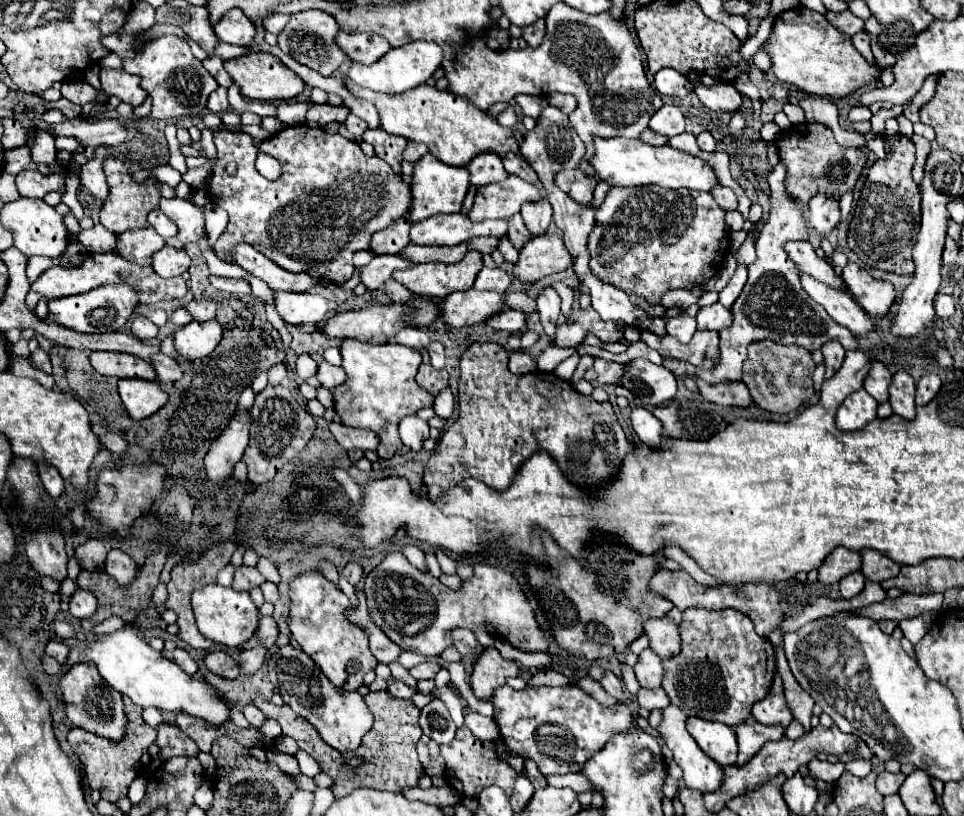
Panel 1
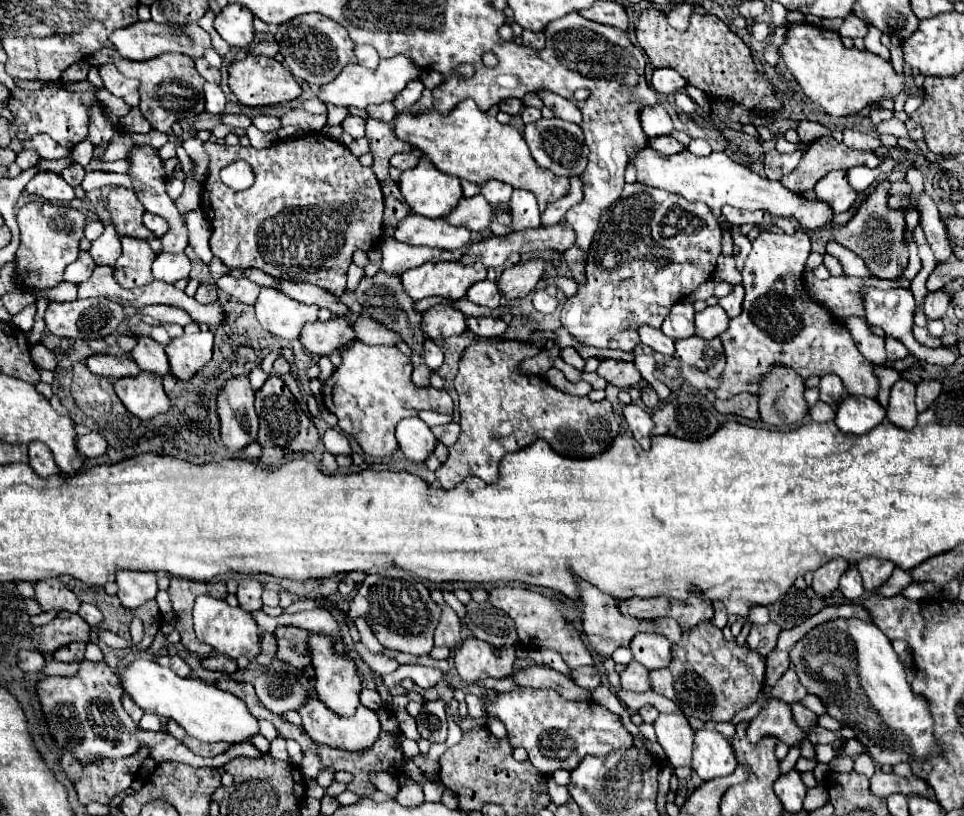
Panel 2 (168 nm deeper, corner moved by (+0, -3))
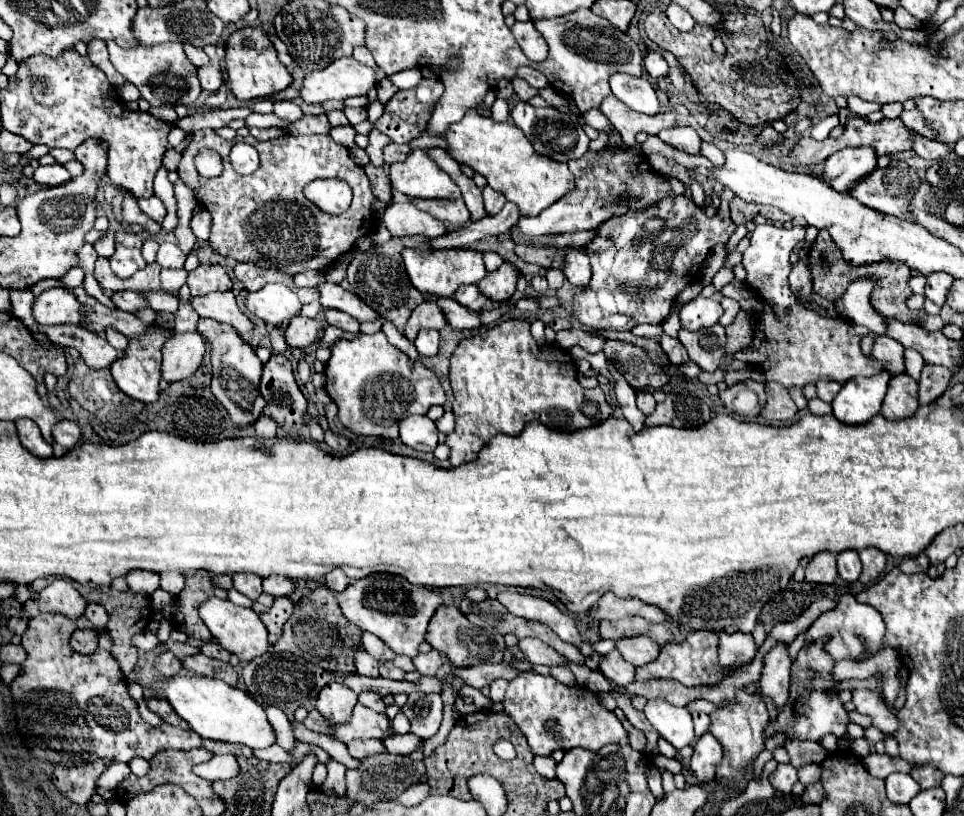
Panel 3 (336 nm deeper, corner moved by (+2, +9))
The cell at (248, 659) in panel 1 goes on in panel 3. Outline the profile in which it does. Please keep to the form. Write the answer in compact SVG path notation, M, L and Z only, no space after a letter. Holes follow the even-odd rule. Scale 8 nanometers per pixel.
M274 598L272 608L266 614L260 614L260 618L262 618L262 622L264 622L266 630L268 630L268 642L270 642L270 646L280 638L282 626L290 618L292 608L294 608L294 604L292 604L290 598Z

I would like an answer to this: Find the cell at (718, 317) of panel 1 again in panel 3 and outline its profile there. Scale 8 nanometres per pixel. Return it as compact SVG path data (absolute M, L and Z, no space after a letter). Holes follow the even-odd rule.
M698 296L680 308L682 328L686 330L700 330L714 326L720 320L720 316L722 316L722 306L714 298Z

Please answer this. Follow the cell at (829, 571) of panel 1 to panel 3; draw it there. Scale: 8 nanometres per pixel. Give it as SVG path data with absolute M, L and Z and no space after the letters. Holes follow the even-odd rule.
M818 552L808 568L806 568L806 582L816 582L816 580L836 580L838 570L836 570L836 556L830 552Z

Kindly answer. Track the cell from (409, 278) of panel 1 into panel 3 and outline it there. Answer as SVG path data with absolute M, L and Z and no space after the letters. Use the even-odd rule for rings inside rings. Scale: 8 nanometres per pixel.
M450 248L450 250L412 250L402 252L402 260L410 282L420 292L432 292L438 296L452 296L460 284L478 284L486 276L482 262L482 252L470 248Z

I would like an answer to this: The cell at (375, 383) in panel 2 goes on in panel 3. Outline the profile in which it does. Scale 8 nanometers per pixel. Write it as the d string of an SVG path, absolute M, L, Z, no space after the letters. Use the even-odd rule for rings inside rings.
M380 330L376 334L356 334L354 338L342 338L332 346L332 358L326 362L326 392L338 406L338 420L362 436L380 436L380 438L398 438L398 422L408 414L426 414L430 406L444 404L446 394L442 390L440 380L432 370L428 370L422 362L412 362L402 350L394 348L386 334Z

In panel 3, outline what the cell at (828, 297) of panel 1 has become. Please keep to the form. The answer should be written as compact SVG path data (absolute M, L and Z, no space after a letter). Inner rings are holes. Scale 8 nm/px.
M876 336L872 346L872 358L880 362L892 374L904 372L904 346L890 336Z

